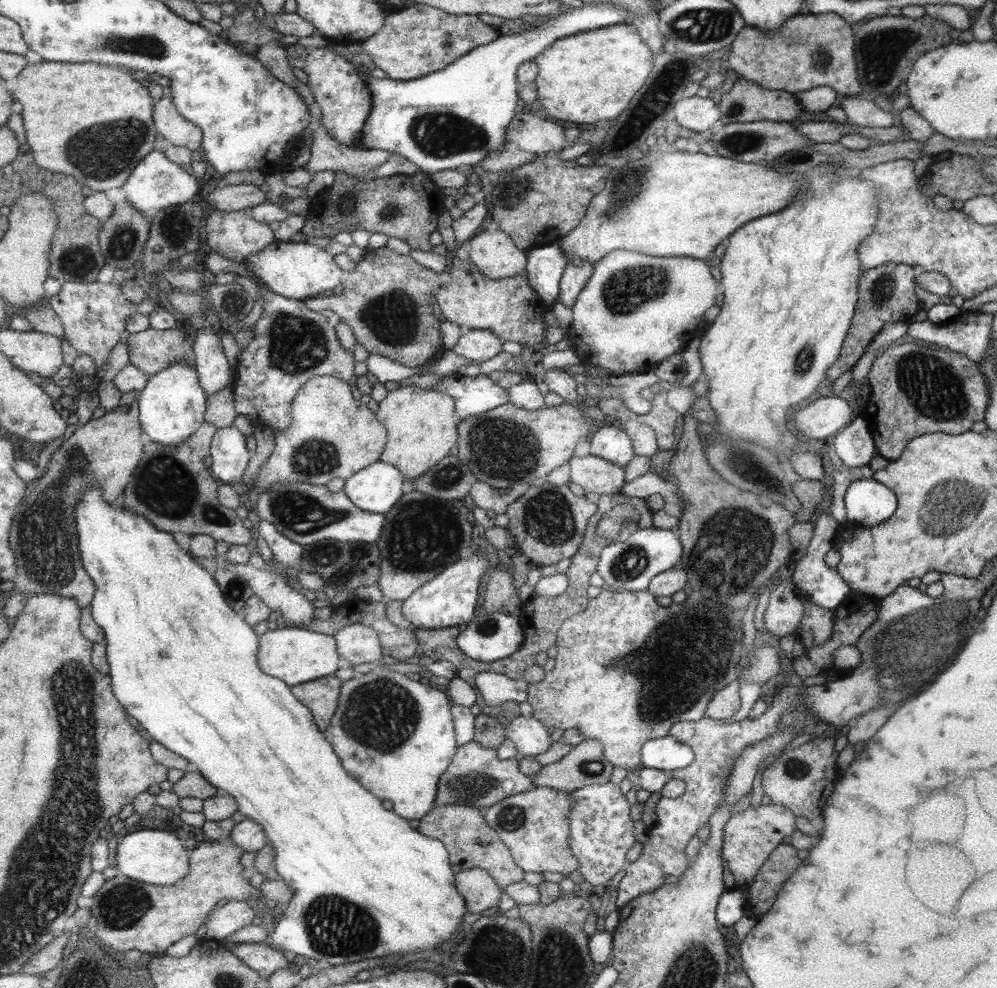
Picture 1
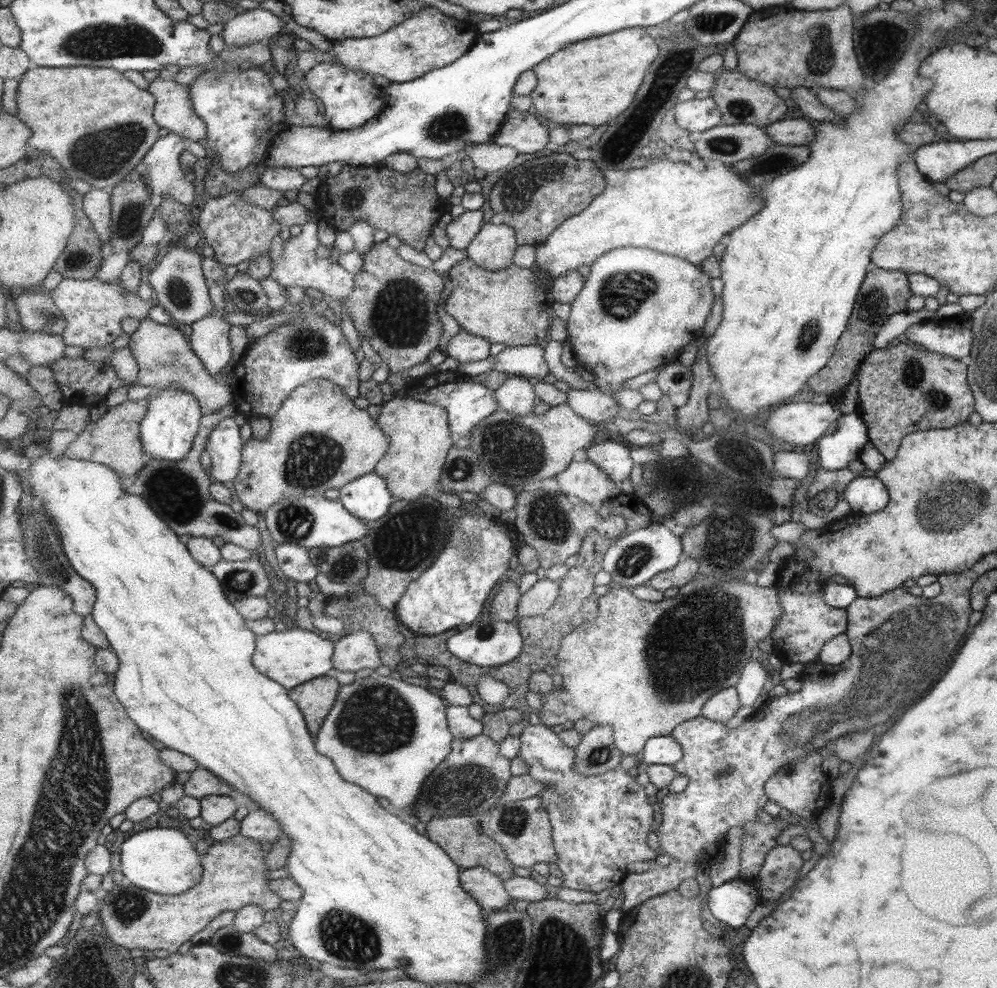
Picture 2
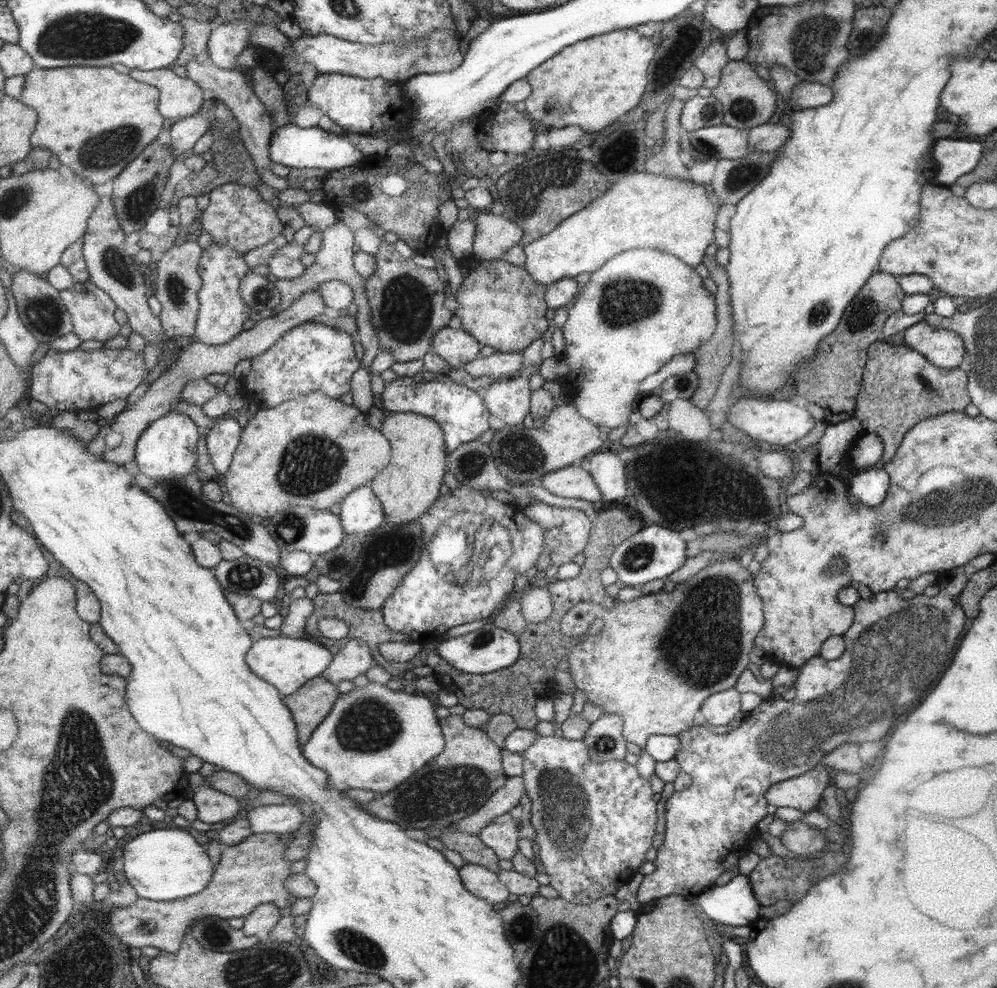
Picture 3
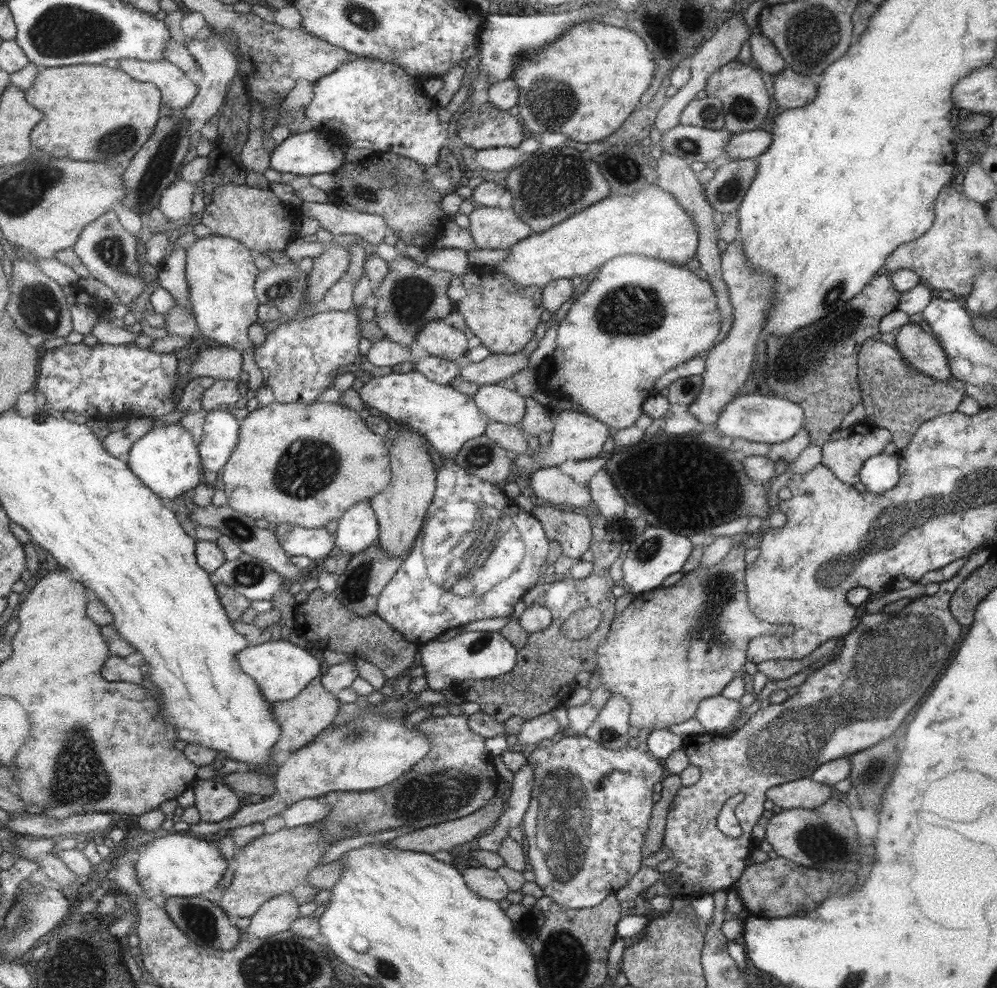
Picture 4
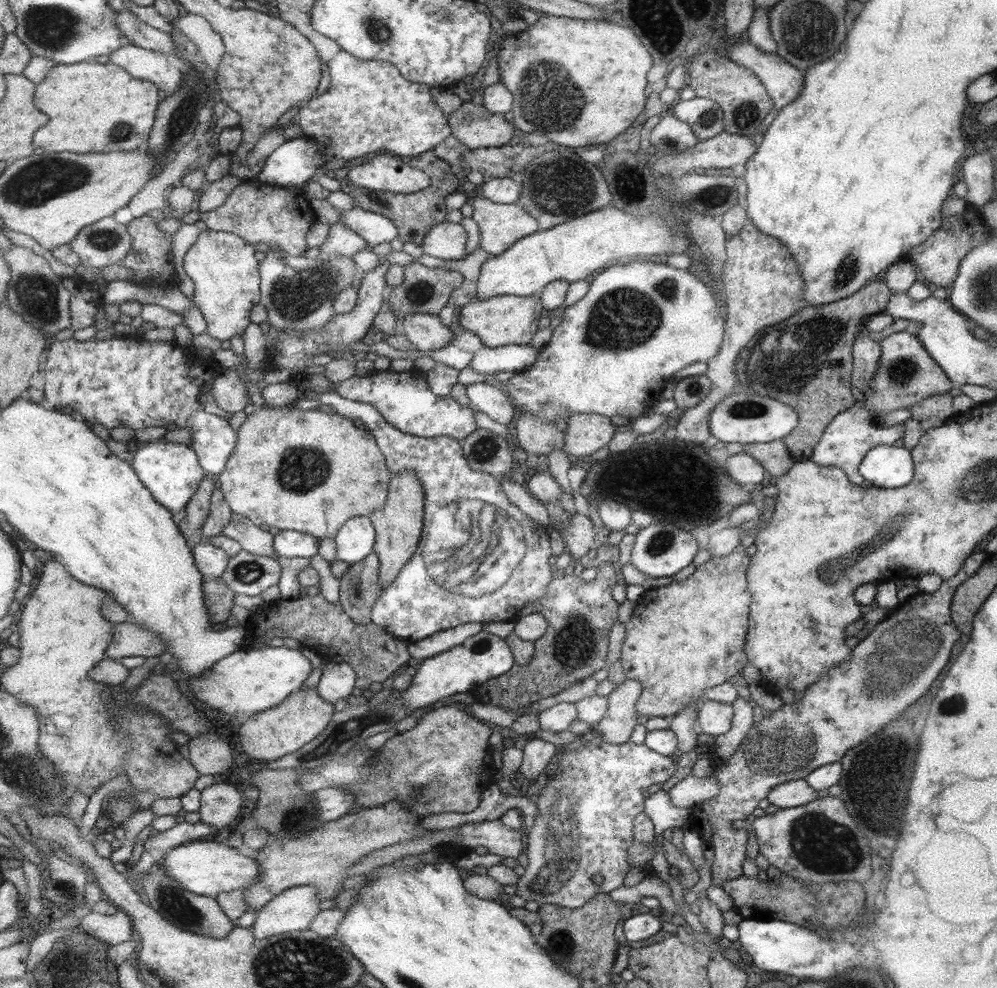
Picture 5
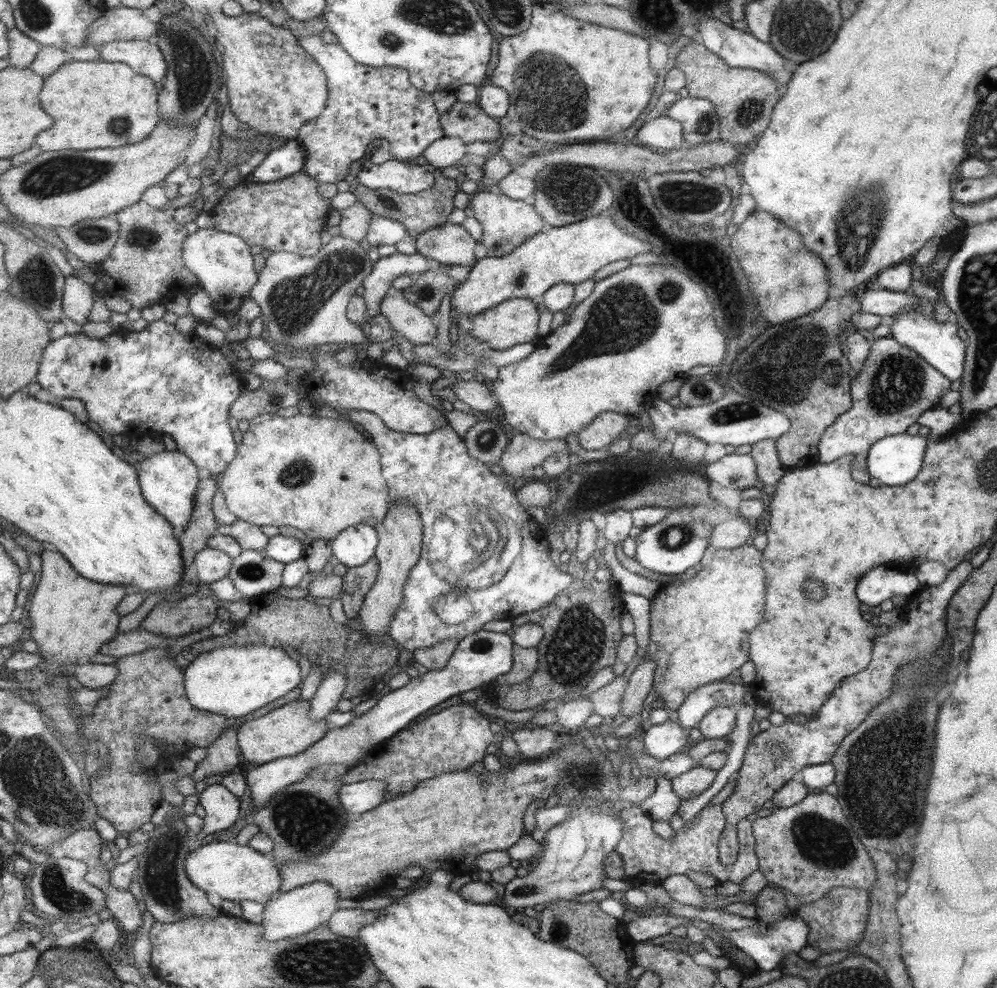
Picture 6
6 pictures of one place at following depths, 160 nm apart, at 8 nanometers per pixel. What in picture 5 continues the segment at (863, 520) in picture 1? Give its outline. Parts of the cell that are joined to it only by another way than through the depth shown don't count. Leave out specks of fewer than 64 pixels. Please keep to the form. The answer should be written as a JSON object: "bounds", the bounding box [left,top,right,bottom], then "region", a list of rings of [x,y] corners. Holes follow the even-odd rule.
{"bounds":[860,446,915,488],"region":[[[877,446],[860,462],[860,474],[873,487],[899,488],[915,476],[915,463],[909,450],[899,446]]]}

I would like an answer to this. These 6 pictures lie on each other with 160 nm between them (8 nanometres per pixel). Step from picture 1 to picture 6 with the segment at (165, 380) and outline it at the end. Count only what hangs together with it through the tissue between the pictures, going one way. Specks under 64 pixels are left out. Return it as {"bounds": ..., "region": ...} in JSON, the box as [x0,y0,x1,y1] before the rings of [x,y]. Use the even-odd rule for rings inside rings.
{"bounds":[140,450,200,528],"region":[[[179,450],[166,451],[144,458],[140,462],[140,485],[148,503],[163,514],[173,528],[188,528],[196,509],[196,496],[200,488],[199,469],[189,456]]]}

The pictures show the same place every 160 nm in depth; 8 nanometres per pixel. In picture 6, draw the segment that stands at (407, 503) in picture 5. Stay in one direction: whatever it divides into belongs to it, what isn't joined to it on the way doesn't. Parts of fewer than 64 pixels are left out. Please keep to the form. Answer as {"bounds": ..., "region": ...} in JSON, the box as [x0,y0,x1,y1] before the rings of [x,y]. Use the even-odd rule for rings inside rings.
{"bounds":[359,501,423,636],"region":[[[393,501],[388,516],[376,529],[380,534],[380,543],[376,552],[380,562],[380,573],[359,616],[361,627],[366,632],[383,636],[383,634],[389,634],[390,624],[396,620],[397,607],[404,598],[405,581],[409,579],[408,574],[419,561],[420,549],[423,548],[423,526],[419,514],[412,506]]]}

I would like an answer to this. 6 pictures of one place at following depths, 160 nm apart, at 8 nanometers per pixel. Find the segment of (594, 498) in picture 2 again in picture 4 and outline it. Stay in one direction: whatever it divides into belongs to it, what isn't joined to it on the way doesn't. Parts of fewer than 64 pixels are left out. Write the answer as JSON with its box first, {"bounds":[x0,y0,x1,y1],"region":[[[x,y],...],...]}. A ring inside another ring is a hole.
{"bounds":[530,467,592,507],"region":[[[541,467],[530,475],[534,499],[546,505],[558,507],[562,504],[575,507],[588,506],[592,502],[587,486],[575,484],[556,467]]]}

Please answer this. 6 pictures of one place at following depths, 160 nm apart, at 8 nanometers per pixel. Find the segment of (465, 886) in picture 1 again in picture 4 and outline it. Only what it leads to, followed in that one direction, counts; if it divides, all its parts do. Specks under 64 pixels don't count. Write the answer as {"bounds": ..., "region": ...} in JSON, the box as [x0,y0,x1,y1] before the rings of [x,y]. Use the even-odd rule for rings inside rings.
{"bounds":[462,866,510,901],"region":[[[483,866],[478,868],[469,867],[462,873],[469,890],[474,891],[481,898],[499,901],[505,898],[507,892],[510,891],[495,871],[488,870]]]}

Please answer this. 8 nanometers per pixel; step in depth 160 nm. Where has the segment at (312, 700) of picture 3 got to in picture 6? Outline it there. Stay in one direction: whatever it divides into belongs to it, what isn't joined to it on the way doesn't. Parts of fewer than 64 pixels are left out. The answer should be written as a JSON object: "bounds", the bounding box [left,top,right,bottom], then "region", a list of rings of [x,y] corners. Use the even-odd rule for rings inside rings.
{"bounds":[238,699,332,765],"region":[[[295,699],[283,706],[245,722],[238,730],[238,746],[244,758],[258,765],[304,753],[323,740],[332,726],[326,720],[313,720],[311,700]]]}

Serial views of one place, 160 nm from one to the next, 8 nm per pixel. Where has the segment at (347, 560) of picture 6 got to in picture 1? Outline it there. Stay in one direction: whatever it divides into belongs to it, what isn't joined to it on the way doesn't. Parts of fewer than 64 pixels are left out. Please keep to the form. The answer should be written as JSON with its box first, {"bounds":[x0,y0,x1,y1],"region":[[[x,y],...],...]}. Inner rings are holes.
{"bounds":[344,461,407,514],"region":[[[379,461],[348,478],[344,484],[344,493],[349,495],[353,504],[361,510],[387,514],[397,504],[401,494],[407,494],[403,474],[393,463]]]}

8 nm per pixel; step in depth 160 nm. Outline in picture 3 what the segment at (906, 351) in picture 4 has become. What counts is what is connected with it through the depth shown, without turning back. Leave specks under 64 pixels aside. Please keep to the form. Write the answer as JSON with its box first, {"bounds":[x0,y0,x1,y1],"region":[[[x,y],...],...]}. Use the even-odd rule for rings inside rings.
{"bounds":[903,321,964,370],"region":[[[924,321],[913,324],[903,331],[903,345],[912,350],[919,351],[935,367],[950,370],[958,368],[964,359],[964,344],[959,335],[951,330],[937,329]]]}

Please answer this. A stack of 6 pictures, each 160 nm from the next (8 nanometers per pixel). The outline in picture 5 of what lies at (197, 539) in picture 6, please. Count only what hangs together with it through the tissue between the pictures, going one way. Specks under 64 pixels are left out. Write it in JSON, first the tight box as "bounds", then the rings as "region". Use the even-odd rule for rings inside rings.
{"bounds":[179,477,217,543],"region":[[[206,477],[197,494],[193,496],[192,501],[185,508],[186,517],[179,524],[179,527],[190,543],[193,542],[194,538],[204,539],[203,529],[209,518],[212,496],[216,490],[217,488],[215,488],[211,478]]]}

